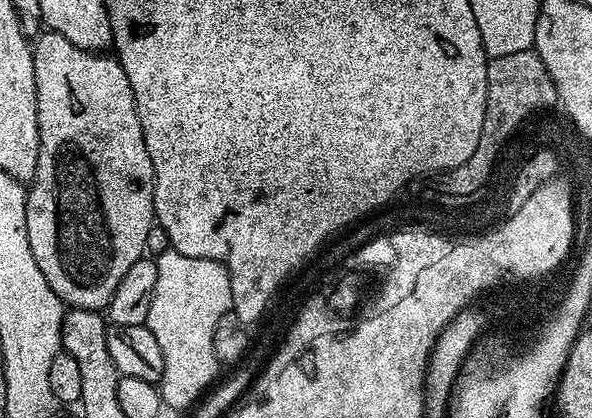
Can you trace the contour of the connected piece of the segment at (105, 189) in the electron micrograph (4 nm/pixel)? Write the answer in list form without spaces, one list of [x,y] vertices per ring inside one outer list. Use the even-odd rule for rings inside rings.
[[[44,32],[32,55],[38,88],[40,155],[36,177],[27,191],[26,236],[30,236],[30,252],[34,252],[34,264],[38,264],[46,284],[54,288],[61,302],[77,310],[100,312],[130,268],[145,257],[144,249],[156,222],[154,164],[150,164],[150,152],[146,152],[130,80],[119,60],[104,52],[78,48],[66,36],[51,32]],[[68,238],[80,238],[80,250],[84,253],[80,258],[80,275],[73,280],[72,287],[68,287]]]

